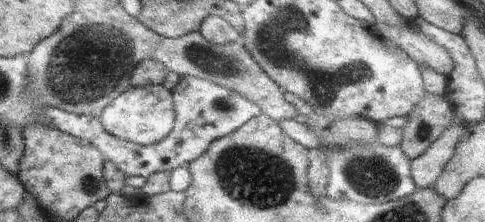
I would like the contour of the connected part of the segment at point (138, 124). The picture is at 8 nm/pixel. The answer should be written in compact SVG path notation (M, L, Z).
M163 85L145 86L145 88L131 88L117 96L99 116L101 124L113 136L129 140L146 146L161 142L169 136L175 126L175 112L172 94Z

